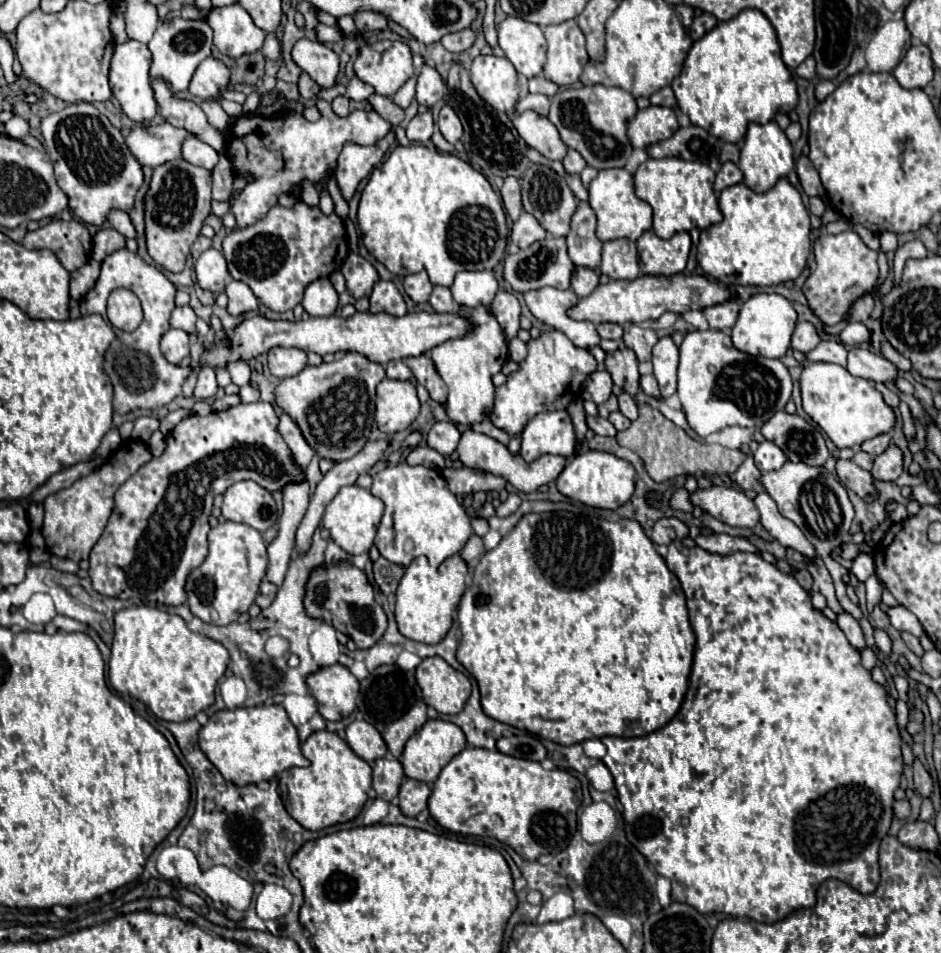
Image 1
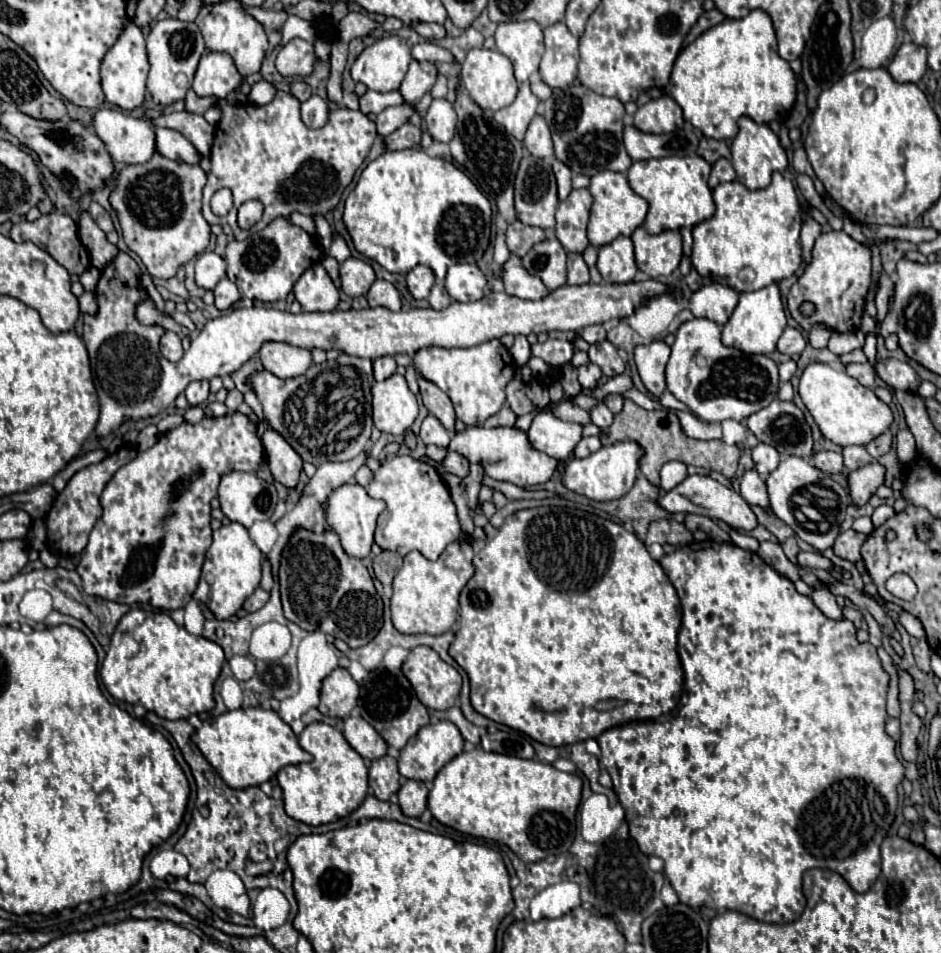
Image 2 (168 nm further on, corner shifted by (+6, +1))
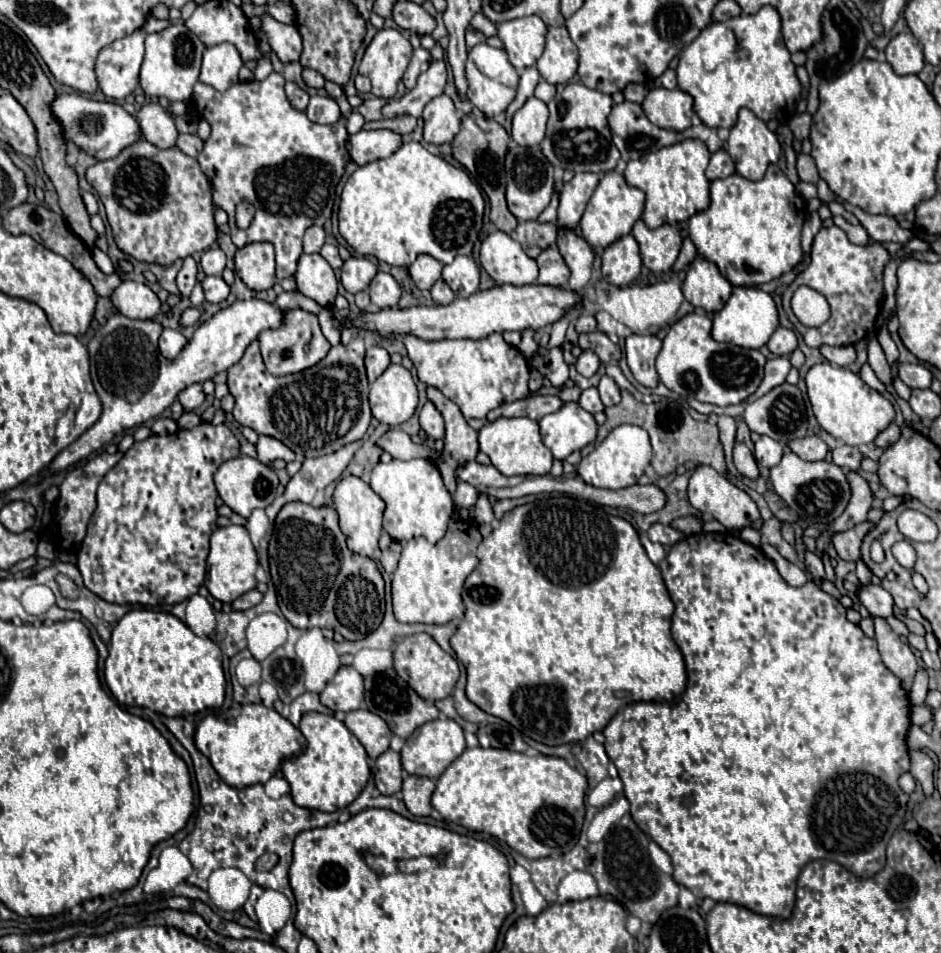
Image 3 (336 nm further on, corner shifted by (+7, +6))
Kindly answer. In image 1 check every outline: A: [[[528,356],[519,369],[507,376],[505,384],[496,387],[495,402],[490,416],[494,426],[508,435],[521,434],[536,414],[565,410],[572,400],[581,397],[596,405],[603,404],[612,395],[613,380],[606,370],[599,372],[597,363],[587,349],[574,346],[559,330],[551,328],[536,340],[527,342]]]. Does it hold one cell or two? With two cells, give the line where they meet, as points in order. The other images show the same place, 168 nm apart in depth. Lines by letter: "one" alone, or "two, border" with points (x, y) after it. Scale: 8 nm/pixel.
A: two, border (596, 370), (580, 386), (579, 396)

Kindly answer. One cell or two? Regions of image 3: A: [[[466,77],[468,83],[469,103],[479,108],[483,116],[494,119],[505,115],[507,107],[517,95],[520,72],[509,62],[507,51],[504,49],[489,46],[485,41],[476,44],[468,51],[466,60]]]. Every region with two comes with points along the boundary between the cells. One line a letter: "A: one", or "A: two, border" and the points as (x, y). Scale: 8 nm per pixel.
A: one

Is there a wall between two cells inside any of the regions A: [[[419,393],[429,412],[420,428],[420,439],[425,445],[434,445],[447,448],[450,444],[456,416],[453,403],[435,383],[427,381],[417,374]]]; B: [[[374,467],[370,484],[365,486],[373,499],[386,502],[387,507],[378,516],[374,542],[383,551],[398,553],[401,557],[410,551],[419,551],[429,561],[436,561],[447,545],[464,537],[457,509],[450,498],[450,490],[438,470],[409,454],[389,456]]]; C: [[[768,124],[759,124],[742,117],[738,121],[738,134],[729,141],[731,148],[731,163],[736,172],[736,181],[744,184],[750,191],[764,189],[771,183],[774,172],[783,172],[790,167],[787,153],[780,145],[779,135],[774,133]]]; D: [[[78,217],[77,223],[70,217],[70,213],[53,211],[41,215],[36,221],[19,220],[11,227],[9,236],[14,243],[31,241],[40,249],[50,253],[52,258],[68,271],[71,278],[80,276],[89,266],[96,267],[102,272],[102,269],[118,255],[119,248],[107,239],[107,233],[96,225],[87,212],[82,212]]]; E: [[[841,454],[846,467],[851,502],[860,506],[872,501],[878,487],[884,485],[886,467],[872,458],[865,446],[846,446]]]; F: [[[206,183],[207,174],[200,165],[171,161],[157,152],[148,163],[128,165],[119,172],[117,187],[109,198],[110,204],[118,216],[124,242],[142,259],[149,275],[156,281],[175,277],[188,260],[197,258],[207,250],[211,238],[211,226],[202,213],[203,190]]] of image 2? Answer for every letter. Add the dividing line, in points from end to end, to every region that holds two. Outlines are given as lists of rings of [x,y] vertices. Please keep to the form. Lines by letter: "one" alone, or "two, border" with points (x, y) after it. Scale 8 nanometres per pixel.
A: two, border (429, 414), (431, 413), (451, 433)
B: one
C: one
D: two, border (77, 223), (77, 234), (88, 254), (91, 265)
E: two, border (875, 460), (860, 467), (846, 473)
F: one

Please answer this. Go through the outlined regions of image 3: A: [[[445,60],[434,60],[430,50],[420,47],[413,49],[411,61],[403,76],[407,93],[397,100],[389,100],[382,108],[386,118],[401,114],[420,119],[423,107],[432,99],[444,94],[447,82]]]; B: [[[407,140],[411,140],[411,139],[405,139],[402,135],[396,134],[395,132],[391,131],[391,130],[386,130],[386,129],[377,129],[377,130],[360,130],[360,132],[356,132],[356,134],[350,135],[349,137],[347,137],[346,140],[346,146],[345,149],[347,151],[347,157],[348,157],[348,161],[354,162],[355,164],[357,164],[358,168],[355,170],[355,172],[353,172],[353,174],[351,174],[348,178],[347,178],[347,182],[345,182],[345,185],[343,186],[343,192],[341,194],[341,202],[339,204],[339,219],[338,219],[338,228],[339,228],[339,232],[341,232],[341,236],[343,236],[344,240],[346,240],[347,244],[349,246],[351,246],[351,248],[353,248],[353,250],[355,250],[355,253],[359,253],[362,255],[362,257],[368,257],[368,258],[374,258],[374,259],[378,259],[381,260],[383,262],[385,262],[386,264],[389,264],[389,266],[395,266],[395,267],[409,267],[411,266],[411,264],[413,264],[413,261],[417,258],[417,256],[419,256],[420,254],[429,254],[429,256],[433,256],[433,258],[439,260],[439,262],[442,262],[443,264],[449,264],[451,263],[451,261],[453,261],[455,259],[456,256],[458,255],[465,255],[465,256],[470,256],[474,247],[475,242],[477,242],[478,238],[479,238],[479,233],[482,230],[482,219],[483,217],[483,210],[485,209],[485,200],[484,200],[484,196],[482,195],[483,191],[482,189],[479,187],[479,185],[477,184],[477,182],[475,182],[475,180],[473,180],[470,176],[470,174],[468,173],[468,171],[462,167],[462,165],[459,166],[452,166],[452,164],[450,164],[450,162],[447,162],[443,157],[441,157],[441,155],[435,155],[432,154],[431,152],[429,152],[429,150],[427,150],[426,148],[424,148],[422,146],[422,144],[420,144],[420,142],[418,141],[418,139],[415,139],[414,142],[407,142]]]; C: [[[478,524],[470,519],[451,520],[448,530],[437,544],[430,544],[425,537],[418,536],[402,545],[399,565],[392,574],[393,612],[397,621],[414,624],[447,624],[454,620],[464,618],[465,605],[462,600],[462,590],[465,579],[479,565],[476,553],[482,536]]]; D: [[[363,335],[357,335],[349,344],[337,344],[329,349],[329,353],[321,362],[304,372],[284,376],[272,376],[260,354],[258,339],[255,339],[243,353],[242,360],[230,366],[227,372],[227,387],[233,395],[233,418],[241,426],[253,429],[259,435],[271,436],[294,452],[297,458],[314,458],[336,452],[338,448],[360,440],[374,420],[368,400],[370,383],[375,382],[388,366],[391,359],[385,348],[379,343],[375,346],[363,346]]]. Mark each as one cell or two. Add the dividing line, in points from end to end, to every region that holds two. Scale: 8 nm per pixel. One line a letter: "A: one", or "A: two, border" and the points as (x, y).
A: two, border (432, 59), (418, 76), (414, 86), (407, 91)
B: two, border (403, 139), (398, 148), (386, 157), (358, 166)
C: one
D: two, border (367, 346), (363, 362), (366, 380), (369, 383)

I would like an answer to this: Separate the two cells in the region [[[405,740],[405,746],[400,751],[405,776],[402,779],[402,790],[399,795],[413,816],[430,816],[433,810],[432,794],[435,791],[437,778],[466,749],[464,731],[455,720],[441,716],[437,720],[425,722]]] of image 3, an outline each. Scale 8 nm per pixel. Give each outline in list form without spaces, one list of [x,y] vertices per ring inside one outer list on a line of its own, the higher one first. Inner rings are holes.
[[[445,716],[425,722],[405,740],[405,746],[400,751],[401,765],[405,774],[424,776],[433,780],[437,780],[441,773],[451,765],[451,762],[455,761],[458,756],[461,756],[466,749],[463,728],[455,720]]]
[[[405,774],[399,795],[413,816],[430,816],[433,810],[431,800],[435,787],[436,780],[432,778]]]

